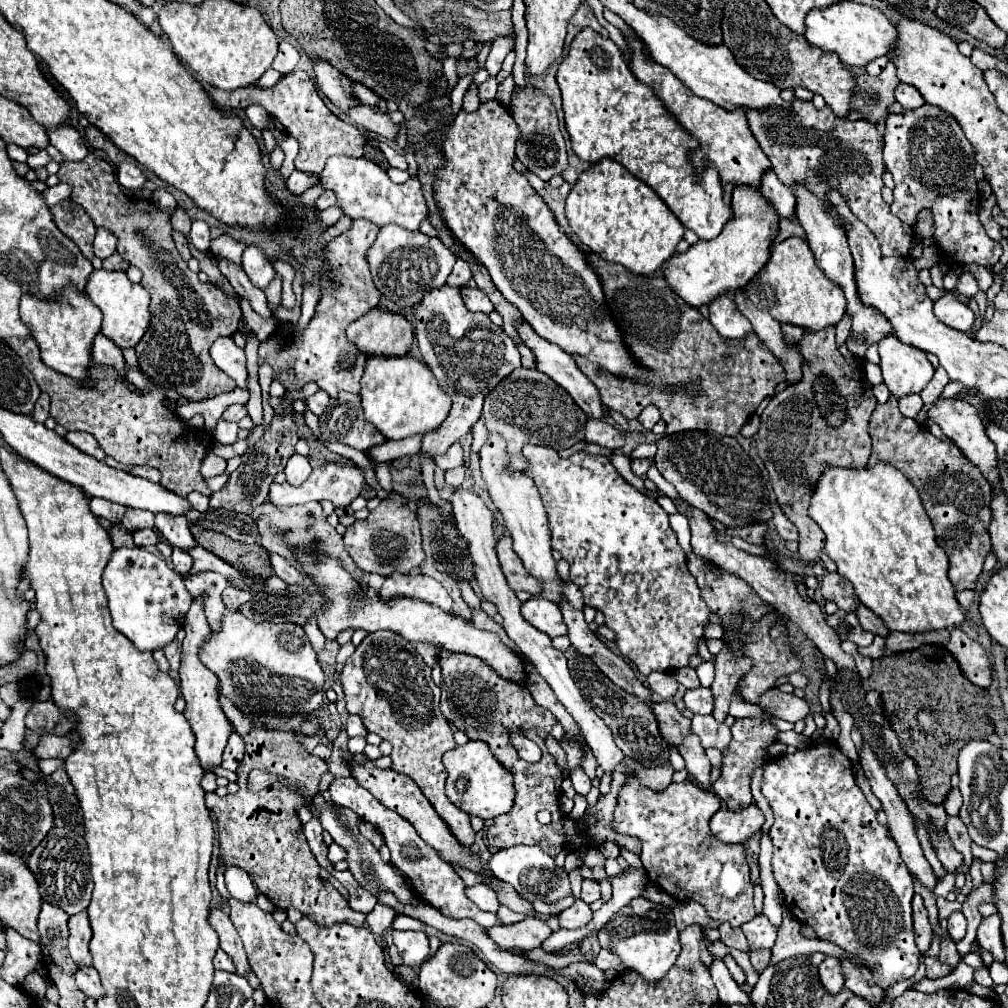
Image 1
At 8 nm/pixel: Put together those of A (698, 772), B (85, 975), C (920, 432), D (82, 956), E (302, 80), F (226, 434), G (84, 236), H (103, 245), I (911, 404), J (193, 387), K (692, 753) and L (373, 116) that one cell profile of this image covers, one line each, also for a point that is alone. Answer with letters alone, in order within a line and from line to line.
A K
B
C
D
E
F
G
H
I
J
L

